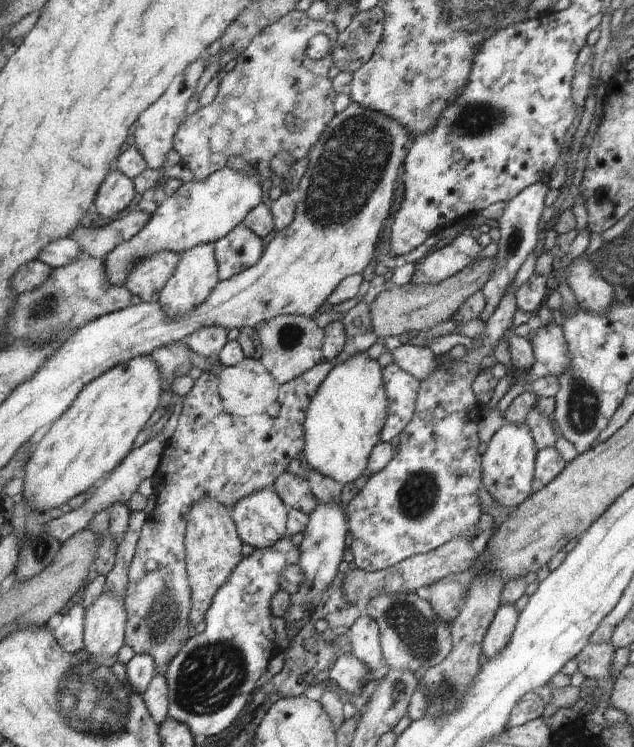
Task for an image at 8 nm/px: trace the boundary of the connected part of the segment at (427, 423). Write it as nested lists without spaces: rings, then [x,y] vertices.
[[[510,288],[486,322],[484,332],[474,338],[475,346],[462,358],[453,360],[445,354],[435,356],[436,370],[430,378],[420,381],[414,417],[400,434],[400,451],[384,470],[364,478],[364,487],[345,508],[349,525],[348,548],[354,554],[353,561],[358,569],[366,572],[380,571],[395,566],[406,558],[438,549],[454,538],[474,539],[481,533],[478,522],[482,511],[477,495],[478,489],[483,485],[477,425],[483,408],[480,402],[476,402],[473,383],[476,376],[484,370],[482,360],[494,353],[500,338],[512,328],[516,310],[515,293]]]

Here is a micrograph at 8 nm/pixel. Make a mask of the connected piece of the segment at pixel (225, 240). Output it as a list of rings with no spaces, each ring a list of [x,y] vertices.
[[[244,224],[214,243],[219,281],[237,276],[257,264],[264,254],[262,243],[262,238]]]

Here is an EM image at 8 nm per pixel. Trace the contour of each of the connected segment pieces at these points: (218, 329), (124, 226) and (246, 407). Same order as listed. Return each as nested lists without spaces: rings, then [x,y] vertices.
[[[204,326],[184,338],[183,342],[200,356],[216,361],[220,350],[229,342],[227,334],[227,329],[222,326]]]
[[[134,210],[122,218],[113,218],[104,226],[86,228],[79,225],[70,232],[70,238],[90,257],[104,259],[114,248],[139,234],[150,218],[151,214]]]
[[[245,357],[235,366],[223,366],[217,370],[217,393],[224,410],[238,417],[267,413],[268,408],[277,401],[280,385],[266,371],[258,359]]]

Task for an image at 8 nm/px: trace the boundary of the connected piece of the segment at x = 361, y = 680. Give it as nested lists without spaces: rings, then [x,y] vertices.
[[[345,650],[330,669],[330,680],[334,681],[348,695],[357,695],[362,693],[368,672],[368,666],[362,660],[353,656],[350,650]]]

